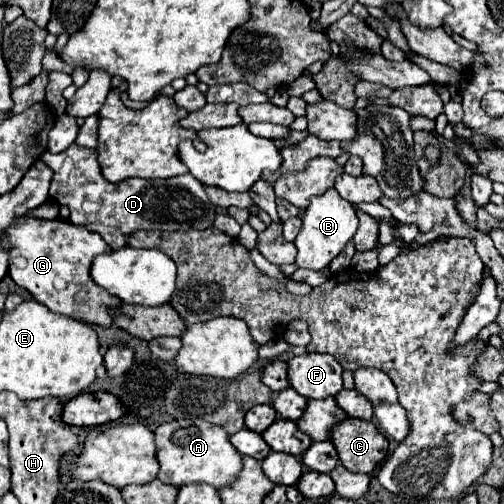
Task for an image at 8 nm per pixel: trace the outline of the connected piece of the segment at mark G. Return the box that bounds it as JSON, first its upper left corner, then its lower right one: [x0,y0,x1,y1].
[3,218,121,328]

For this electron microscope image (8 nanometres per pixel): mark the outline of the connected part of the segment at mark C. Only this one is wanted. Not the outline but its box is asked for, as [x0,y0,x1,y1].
[331,418,389,474]

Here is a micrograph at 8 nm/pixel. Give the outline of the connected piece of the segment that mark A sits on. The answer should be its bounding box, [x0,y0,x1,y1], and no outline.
[155,418,241,488]

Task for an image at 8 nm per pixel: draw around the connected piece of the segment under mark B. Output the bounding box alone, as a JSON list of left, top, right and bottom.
[295,188,357,270]

